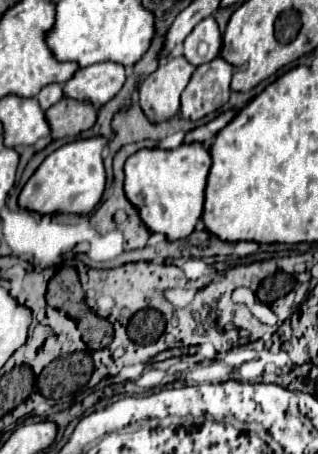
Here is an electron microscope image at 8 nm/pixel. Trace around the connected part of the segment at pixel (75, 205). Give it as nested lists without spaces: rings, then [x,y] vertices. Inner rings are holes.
[[[89,137],[71,141],[53,151],[33,173],[19,195],[19,205],[37,213],[91,213],[101,201],[105,189],[105,169],[101,151],[107,137]]]

